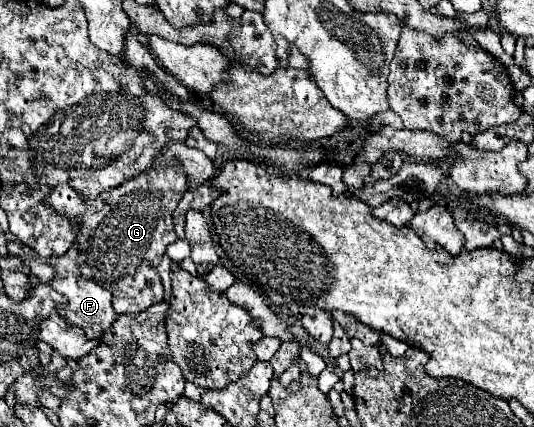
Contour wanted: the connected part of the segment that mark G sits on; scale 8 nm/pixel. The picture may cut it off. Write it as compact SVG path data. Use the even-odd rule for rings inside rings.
M179 164L177 168L153 166L117 188L101 192L93 200L87 196L83 198L81 192L71 190L69 186L57 186L43 202L57 214L65 214L67 220L77 224L77 242L63 256L47 260L47 264L55 268L55 278L63 278L69 272L93 278L99 286L105 286L111 290L111 294L115 294L117 314L139 314L141 310L161 302L163 286L157 266L167 244L177 240L173 230L173 212L185 190L187 176ZM121 198L125 198L129 204L125 210ZM79 252L89 252L91 256Z

